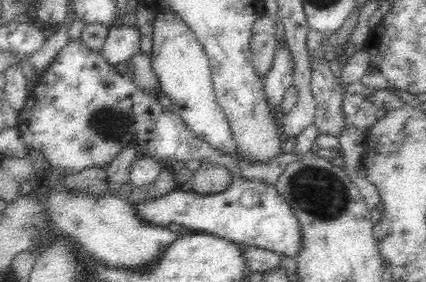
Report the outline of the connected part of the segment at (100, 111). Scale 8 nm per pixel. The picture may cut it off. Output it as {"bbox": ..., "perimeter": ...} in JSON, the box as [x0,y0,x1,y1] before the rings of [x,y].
{"bbox":[17,40,241,178],"perimeter":[[[69,40],[42,72],[38,84],[29,91],[25,105],[19,111],[17,127],[26,148],[42,152],[42,156],[47,160],[49,175],[51,169],[48,168],[51,166],[63,170],[66,174],[80,172],[85,168],[106,167],[123,148],[135,142],[139,156],[153,156],[165,165],[175,160],[182,160],[184,163],[201,160],[205,164],[219,164],[227,168],[233,178],[240,177],[238,166],[241,161],[200,140],[175,110],[166,109],[156,95],[152,92],[146,93],[138,87],[132,75],[120,74],[114,65],[104,60],[101,51],[92,51],[81,40]]]}

